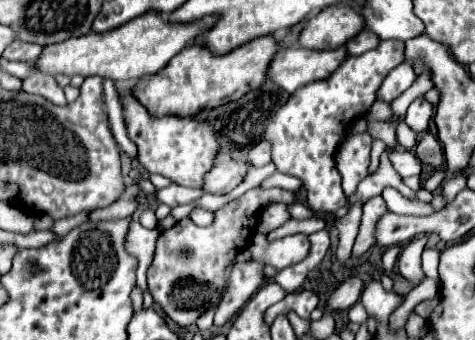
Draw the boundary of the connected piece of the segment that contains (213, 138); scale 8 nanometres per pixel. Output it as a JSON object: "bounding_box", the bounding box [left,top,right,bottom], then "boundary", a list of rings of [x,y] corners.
{"bounding_box":[118,89,220,187],"boundary":[[[118,89],[124,109],[124,121],[128,137],[138,147],[138,161],[148,173],[158,173],[184,187],[202,187],[204,175],[214,167],[220,151],[218,131],[196,117],[152,117],[150,111],[132,95],[132,89]]]}

